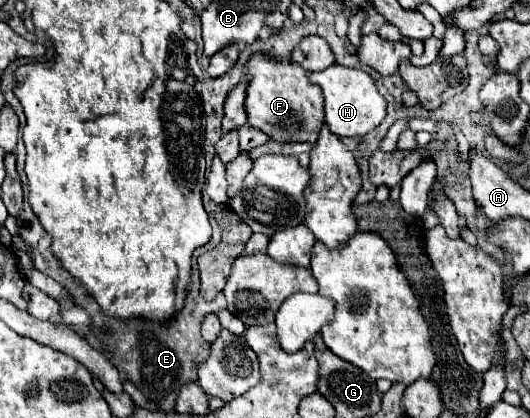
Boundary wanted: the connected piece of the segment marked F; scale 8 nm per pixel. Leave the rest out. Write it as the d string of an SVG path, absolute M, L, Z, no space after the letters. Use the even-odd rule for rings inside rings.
M253 54L245 64L247 72L247 98L245 114L247 124L265 132L279 144L285 142L309 142L315 144L324 123L324 97L321 89L312 84L309 74L297 62L277 60L265 54Z

